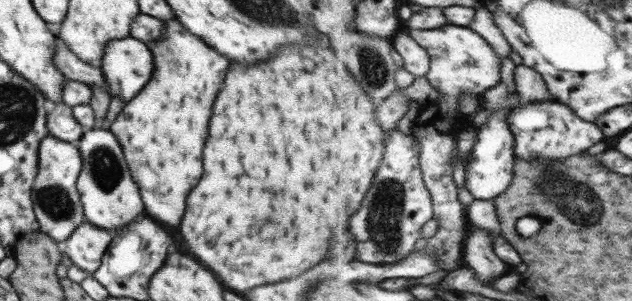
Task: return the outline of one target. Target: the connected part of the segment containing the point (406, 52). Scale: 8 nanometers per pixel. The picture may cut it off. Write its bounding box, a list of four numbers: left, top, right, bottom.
[393,29,432,78]

